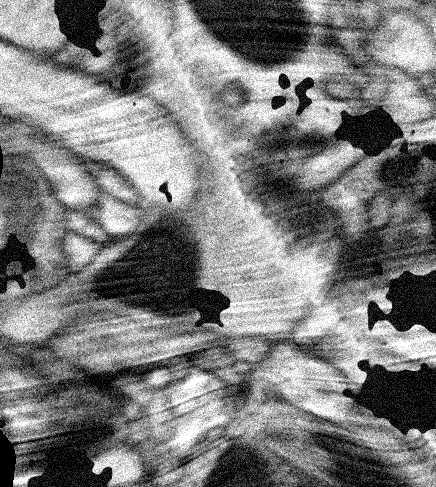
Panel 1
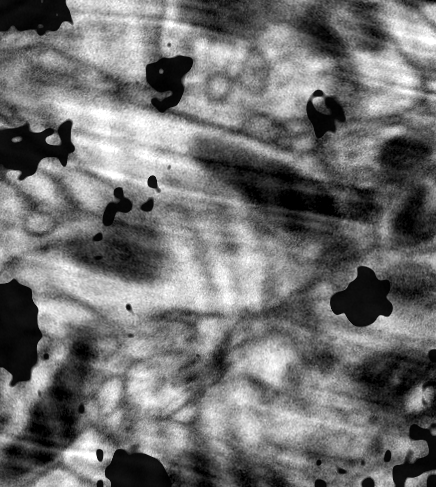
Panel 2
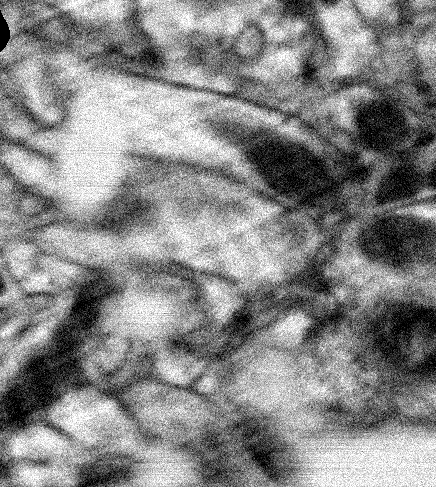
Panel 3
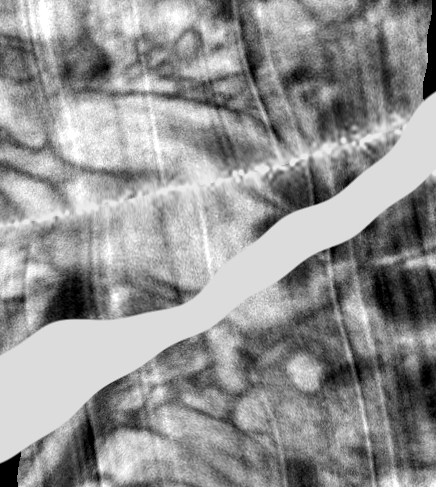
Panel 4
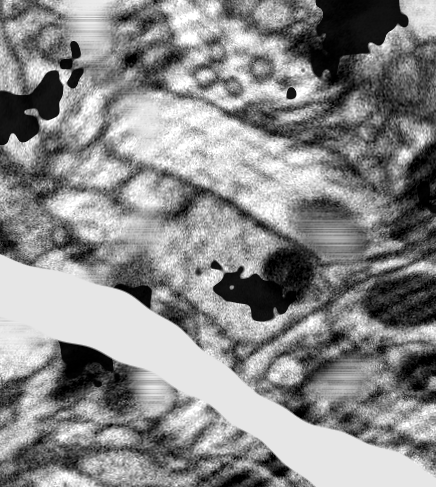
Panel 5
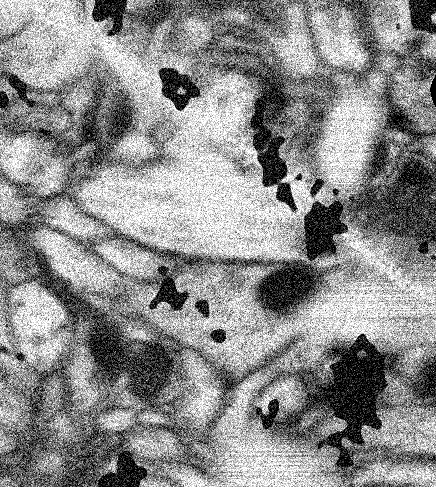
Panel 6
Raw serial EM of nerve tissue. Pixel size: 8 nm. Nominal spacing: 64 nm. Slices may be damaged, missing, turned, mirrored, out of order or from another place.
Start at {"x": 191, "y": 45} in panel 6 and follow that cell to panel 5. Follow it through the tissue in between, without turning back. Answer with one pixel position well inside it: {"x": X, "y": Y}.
{"x": 274, "y": 16}

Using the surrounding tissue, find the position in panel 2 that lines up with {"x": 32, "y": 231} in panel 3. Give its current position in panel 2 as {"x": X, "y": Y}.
{"x": 31, "y": 254}

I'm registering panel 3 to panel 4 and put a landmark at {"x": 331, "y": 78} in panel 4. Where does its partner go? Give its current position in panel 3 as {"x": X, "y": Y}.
{"x": 374, "y": 87}

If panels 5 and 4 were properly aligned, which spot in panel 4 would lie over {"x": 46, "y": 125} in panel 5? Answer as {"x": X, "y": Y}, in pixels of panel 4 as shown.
{"x": 1, "y": 124}

